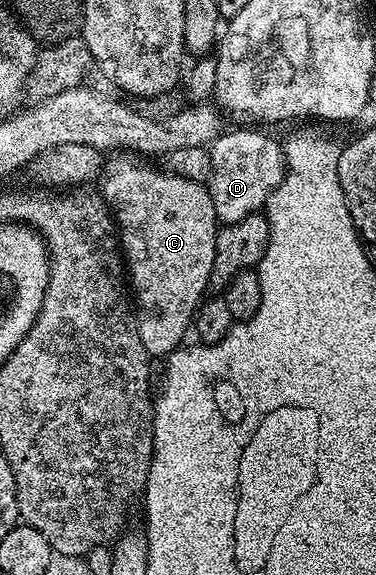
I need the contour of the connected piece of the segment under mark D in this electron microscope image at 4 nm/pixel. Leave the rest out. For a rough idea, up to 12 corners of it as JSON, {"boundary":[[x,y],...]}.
{"boundary":[[222,133],[207,181],[221,224],[265,210],[281,140]]}

